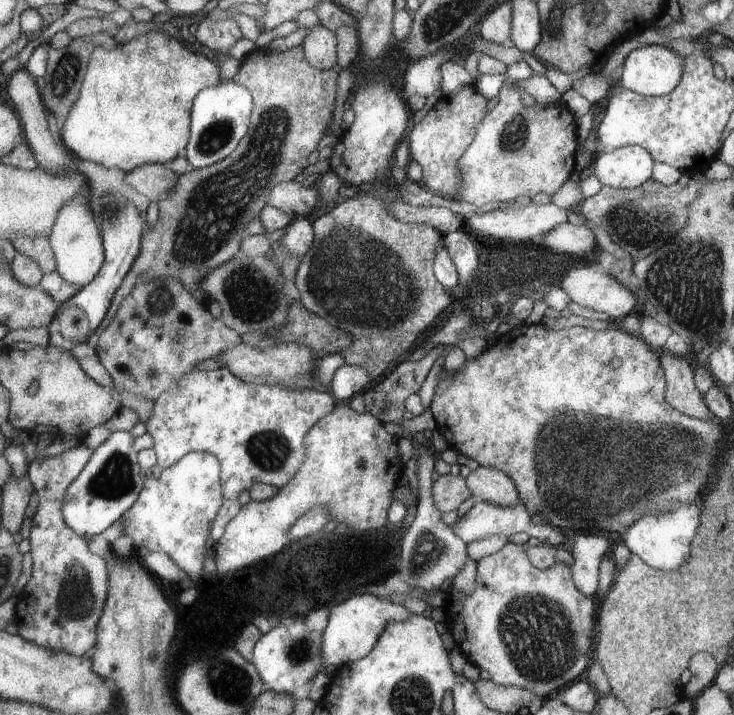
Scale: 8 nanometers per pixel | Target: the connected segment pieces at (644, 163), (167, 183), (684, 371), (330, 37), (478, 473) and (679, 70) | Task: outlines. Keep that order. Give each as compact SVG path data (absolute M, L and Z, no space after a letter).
M623 146L607 154L595 154L589 164L591 174L615 190L635 190L651 180L655 160L641 146Z
M147 164L139 166L133 172L125 174L125 182L133 186L141 196L151 202L159 202L167 198L177 184L179 174L173 168L165 168L163 164Z
M659 352L659 362L667 382L667 404L673 406L673 410L679 410L681 414L687 414L691 418L705 422L713 420L713 412L703 402L703 396L695 384L695 372L691 372L689 362L681 356L663 352Z
M315 26L309 30L307 38L303 40L301 48L305 50L305 58L309 60L309 64L317 70L331 70L333 66L337 66L337 36L327 30L325 26Z
M477 468L465 478L471 496L477 502L489 502L499 508L513 508L517 506L517 488L509 476L493 468Z
M645 46L629 52L621 66L621 88L647 98L667 96L683 76L685 58L665 46Z

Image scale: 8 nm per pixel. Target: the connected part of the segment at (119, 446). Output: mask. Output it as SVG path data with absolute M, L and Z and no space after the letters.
M113 432L103 444L95 448L87 466L83 466L81 474L63 494L63 518L67 526L87 542L91 536L99 536L105 528L119 520L139 500L143 482L137 468L139 460L135 460L133 450L131 432Z

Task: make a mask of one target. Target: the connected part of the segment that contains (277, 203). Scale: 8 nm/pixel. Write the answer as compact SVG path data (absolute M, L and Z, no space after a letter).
M285 182L275 184L269 196L269 204L273 208L279 208L283 214L287 214L293 220L297 216L307 216L311 208L319 202L319 190L315 186L305 186L303 182Z

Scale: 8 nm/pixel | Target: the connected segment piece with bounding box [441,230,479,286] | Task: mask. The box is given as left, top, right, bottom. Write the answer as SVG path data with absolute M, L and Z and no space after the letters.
M455 230L455 232L451 232L447 236L441 236L441 238L443 238L443 244L445 244L447 252L449 252L451 262L455 264L455 268L459 272L459 284L465 286L471 280L473 272L477 270L475 266L479 262L477 260L479 254L477 254L477 250L473 246L473 240L461 230Z

